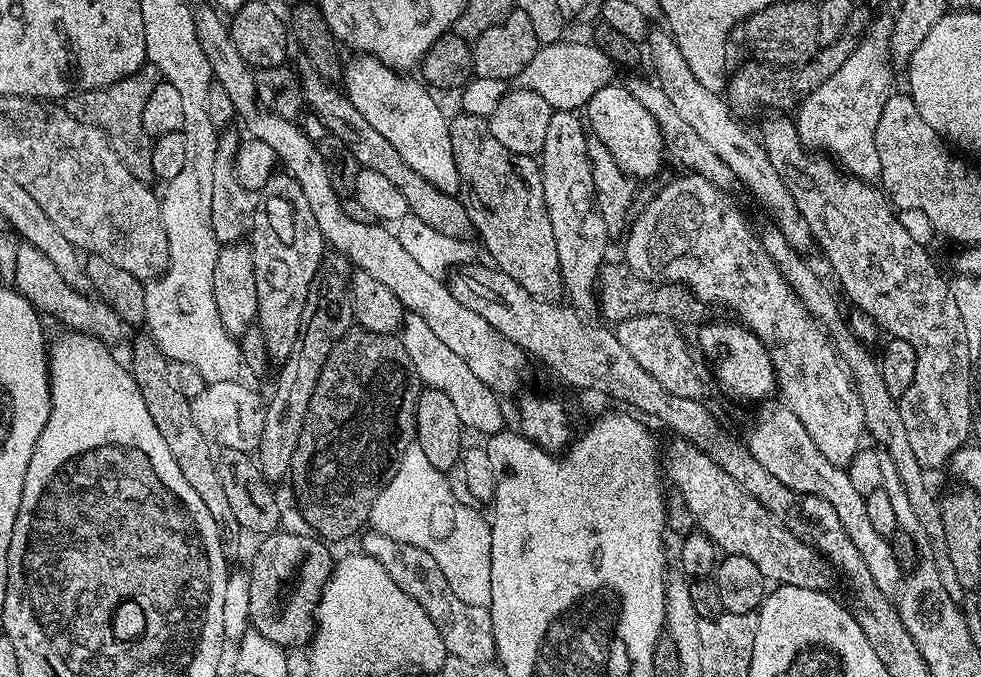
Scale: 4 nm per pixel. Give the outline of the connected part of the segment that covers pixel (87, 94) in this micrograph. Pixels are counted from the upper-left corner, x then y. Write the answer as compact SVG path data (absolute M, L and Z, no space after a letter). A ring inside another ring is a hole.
M145 63L133 76L122 78L105 88L74 92L62 100L62 107L70 114L70 118L103 132L111 142L114 154L118 154L118 158L126 166L126 170L130 170L134 178L145 182L153 179L150 166L153 137L148 136L142 126L142 110L146 107L146 98L150 98L152 87L160 79L158 69L153 64Z

